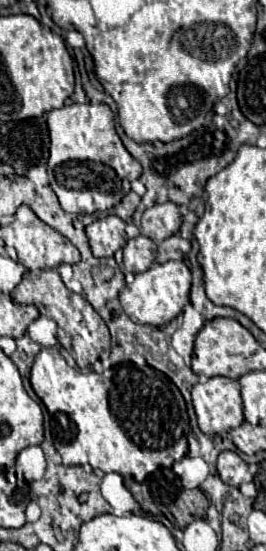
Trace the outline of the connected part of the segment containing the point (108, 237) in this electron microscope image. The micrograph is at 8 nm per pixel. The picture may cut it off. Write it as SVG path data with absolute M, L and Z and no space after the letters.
M108 215L104 219L98 219L86 227L86 235L90 239L90 247L94 257L112 257L122 245L126 243L126 233L124 233L126 223L116 217Z

